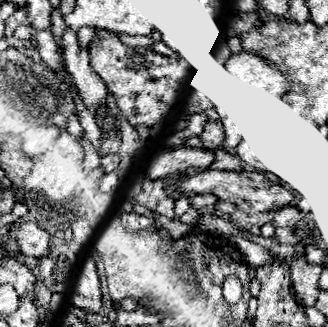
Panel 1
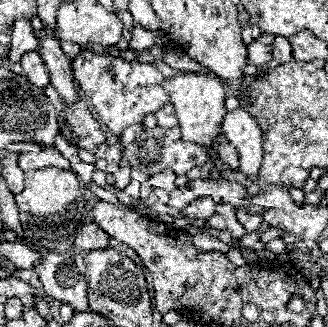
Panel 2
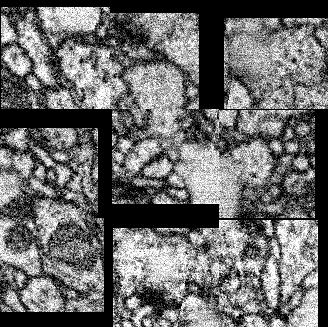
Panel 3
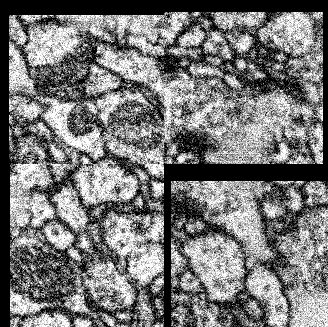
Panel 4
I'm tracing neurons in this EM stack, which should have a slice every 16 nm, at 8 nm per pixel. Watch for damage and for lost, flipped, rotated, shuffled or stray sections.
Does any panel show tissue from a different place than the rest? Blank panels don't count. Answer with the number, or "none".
none

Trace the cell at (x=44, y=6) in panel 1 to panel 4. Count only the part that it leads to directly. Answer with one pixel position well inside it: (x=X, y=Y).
(x=41, y=210)

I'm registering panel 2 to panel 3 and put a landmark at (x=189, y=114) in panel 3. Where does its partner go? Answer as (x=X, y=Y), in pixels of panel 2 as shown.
(x=203, y=152)

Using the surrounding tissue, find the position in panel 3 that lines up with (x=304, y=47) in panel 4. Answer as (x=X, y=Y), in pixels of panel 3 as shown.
(x=259, y=180)

